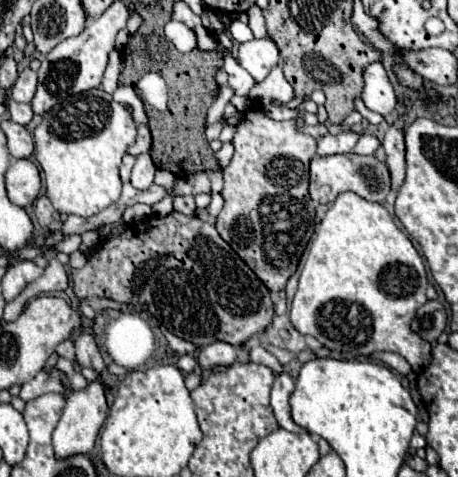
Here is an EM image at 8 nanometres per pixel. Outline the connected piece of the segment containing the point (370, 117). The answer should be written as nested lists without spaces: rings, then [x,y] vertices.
[[[358,98],[358,100],[356,100],[356,110],[358,110],[358,112],[360,112],[360,114],[362,114],[362,116],[364,116],[364,119],[369,124],[377,125],[380,123],[380,119],[382,119],[382,116],[380,114],[368,110],[364,106],[364,103],[362,102],[362,100],[360,100],[360,98]]]

